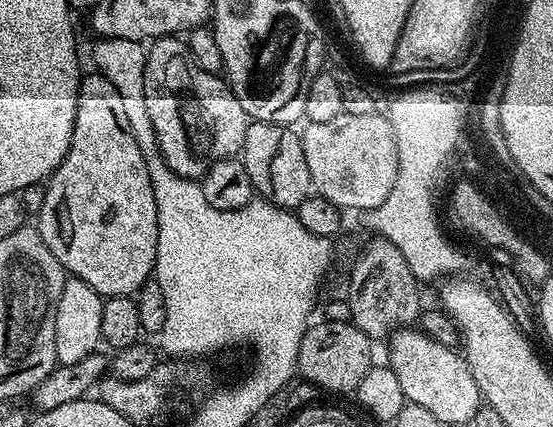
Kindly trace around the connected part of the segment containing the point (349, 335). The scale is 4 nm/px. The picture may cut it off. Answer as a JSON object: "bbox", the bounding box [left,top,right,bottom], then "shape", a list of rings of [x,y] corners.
{"bbox":[296,322,374,393],"shape":[[[313,322],[302,337],[296,362],[299,374],[304,374],[314,386],[321,387],[324,391],[355,393],[358,385],[362,385],[362,377],[366,377],[374,365],[373,340],[353,323],[319,322]]]}

